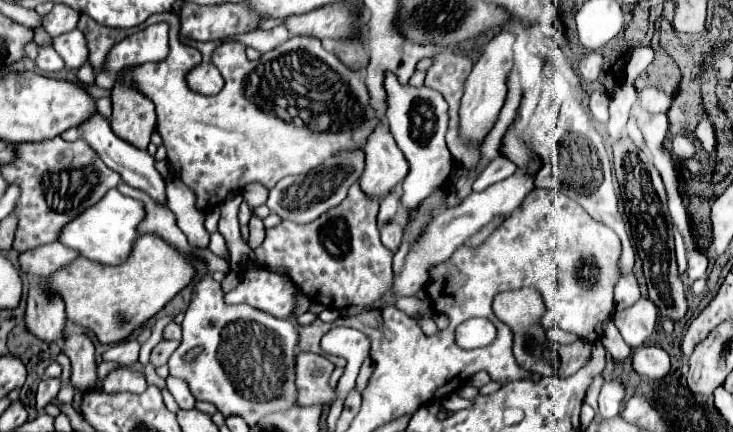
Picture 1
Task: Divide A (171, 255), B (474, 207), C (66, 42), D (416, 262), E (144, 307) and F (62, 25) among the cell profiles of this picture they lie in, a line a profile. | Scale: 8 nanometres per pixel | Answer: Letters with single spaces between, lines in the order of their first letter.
A E
B D
C
F

